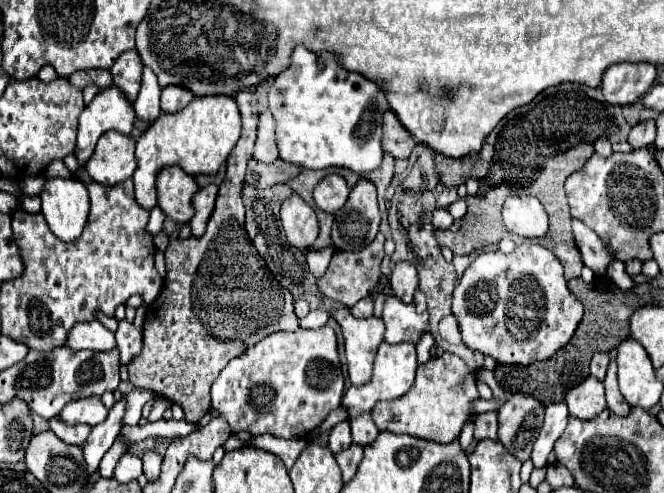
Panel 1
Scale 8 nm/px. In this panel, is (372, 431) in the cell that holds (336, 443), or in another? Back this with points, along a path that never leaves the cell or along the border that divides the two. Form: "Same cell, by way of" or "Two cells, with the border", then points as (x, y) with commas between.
Two cells, with the border (349, 419), (353, 443)

